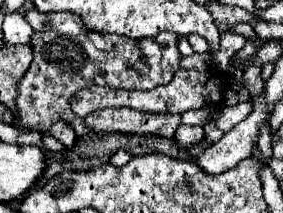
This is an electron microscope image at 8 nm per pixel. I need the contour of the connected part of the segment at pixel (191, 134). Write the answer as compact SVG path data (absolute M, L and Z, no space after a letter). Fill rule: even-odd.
M180 125L174 137L178 139L180 147L188 147L188 145L194 145L194 143L202 141L204 131L202 131L202 127L196 127L196 125Z

